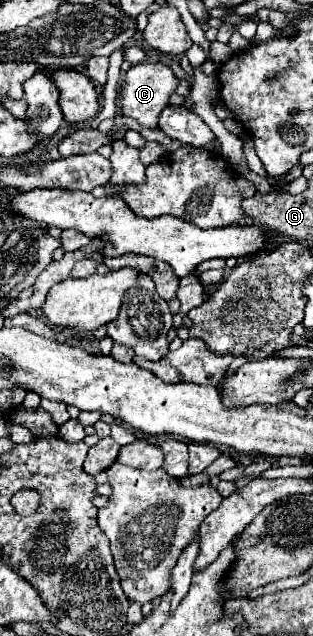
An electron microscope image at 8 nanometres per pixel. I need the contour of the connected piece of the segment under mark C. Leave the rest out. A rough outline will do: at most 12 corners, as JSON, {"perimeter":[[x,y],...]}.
{"perimeter":[[158,61],[134,65],[122,111],[152,127],[180,79]]}

